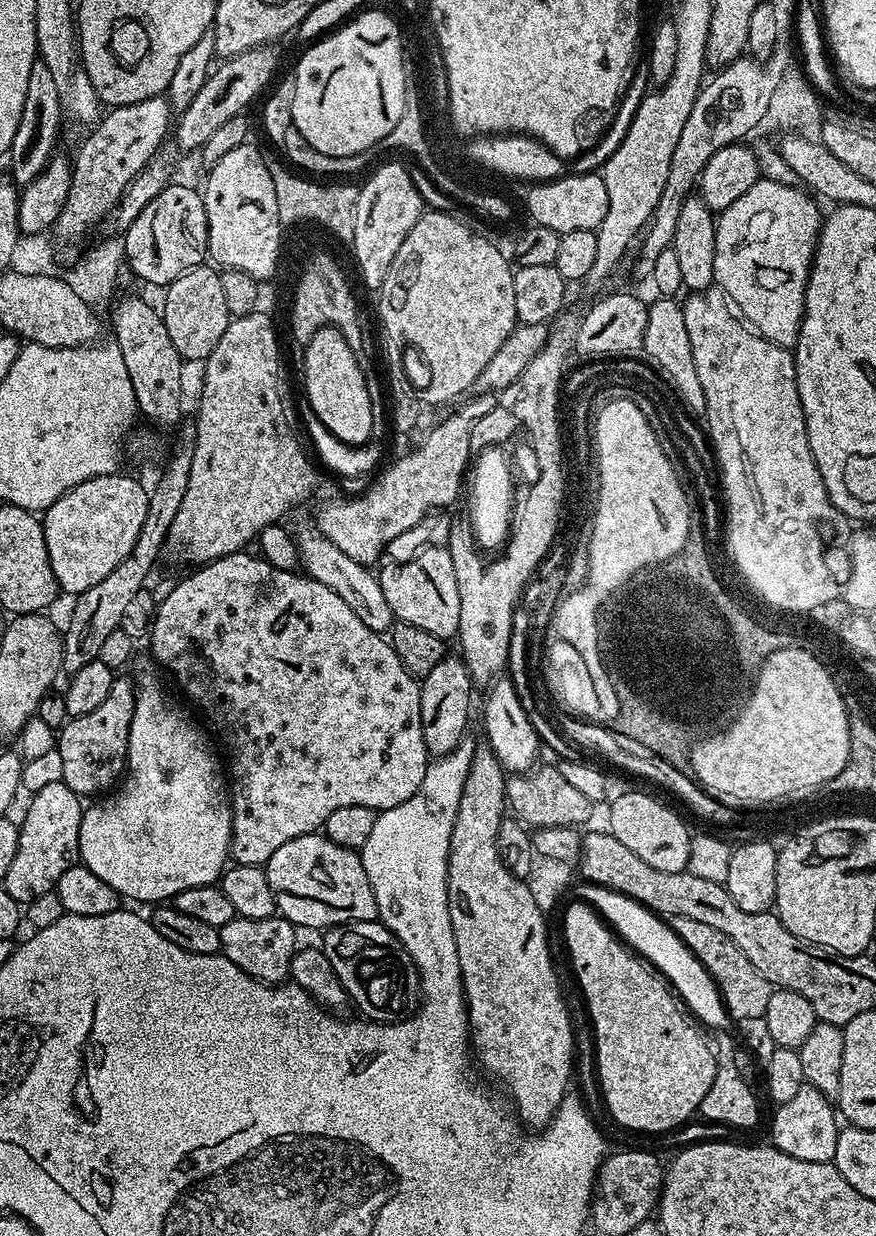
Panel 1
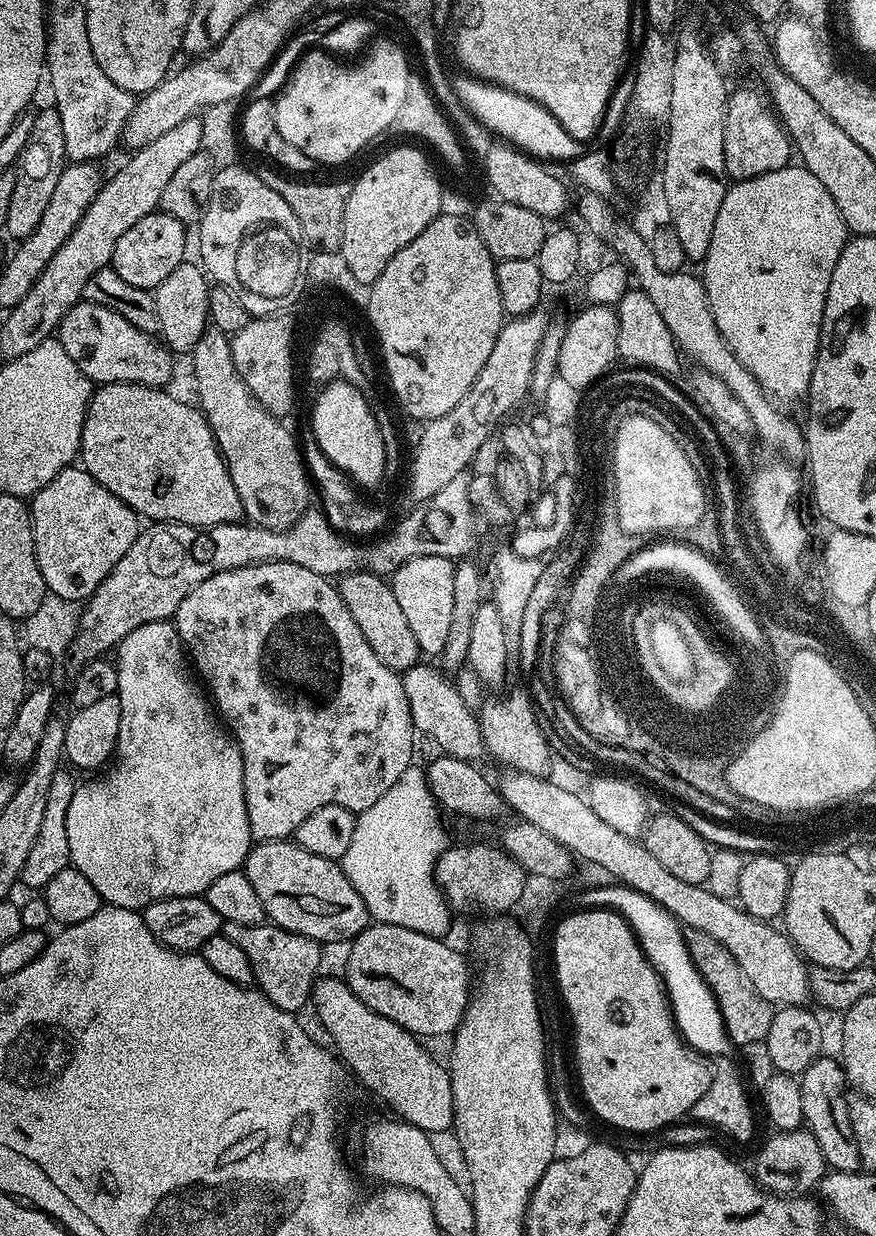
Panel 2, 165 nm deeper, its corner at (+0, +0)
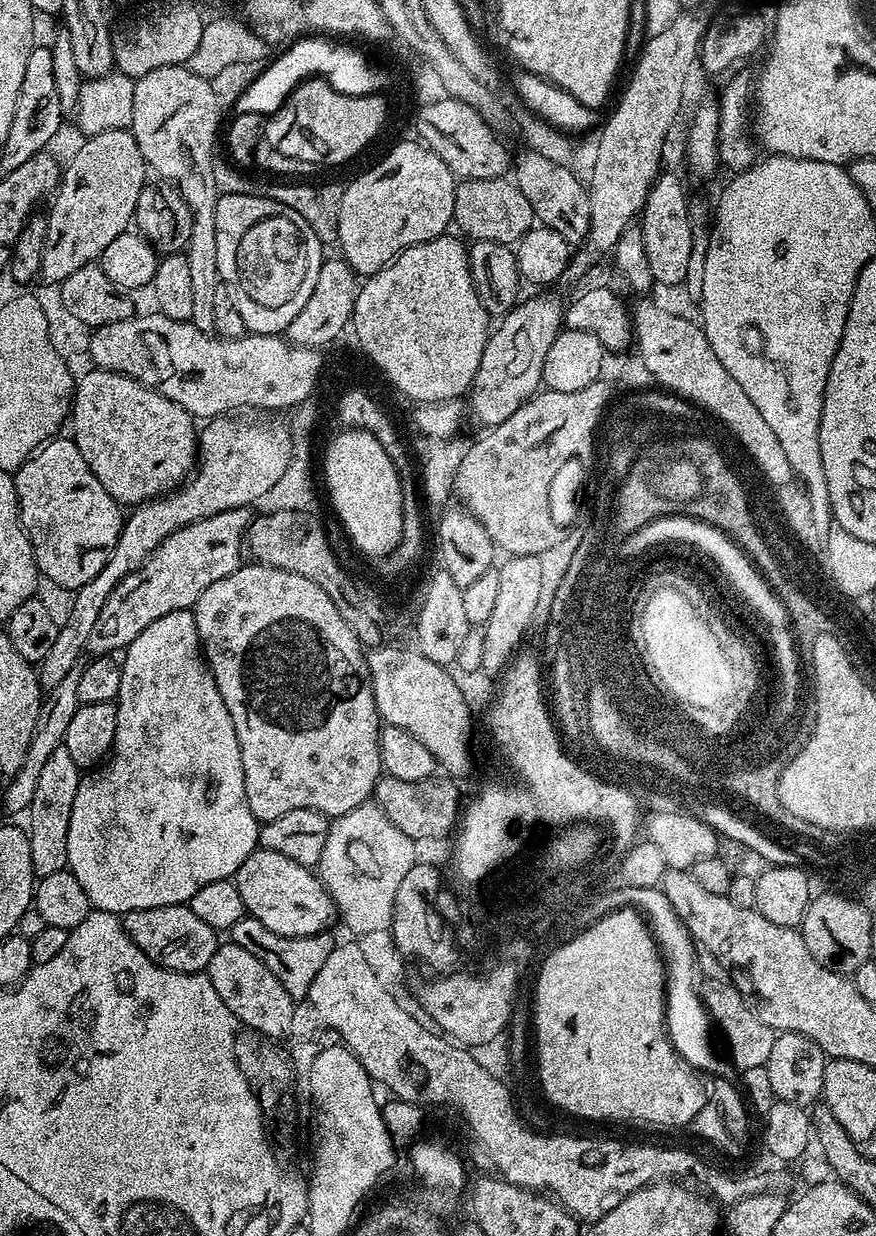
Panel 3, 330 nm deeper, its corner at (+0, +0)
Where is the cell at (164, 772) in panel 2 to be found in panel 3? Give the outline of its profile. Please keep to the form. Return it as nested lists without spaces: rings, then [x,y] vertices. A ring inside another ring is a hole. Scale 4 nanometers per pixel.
[[[186,608],[174,610],[174,614],[166,614],[163,618],[158,618],[158,622],[146,626],[146,630],[142,630],[142,634],[138,634],[138,638],[134,638],[134,642],[130,642],[123,649],[120,669],[122,686],[114,701],[118,714],[118,730],[114,730],[112,751],[103,766],[81,775],[78,794],[74,794],[74,810],[70,810],[70,834],[66,838],[67,871],[72,872],[74,878],[78,878],[93,909],[117,914],[146,910],[154,906],[187,904],[190,898],[194,898],[194,894],[198,894],[198,890],[202,890],[202,886],[235,877],[238,866],[242,866],[242,862],[250,858],[250,854],[256,851],[260,843],[260,824],[250,810],[250,802],[246,802],[246,782],[242,774],[238,734],[234,734],[230,710],[226,710],[226,702],[222,702],[222,694],[208,668],[208,661],[204,659],[195,611]]]

